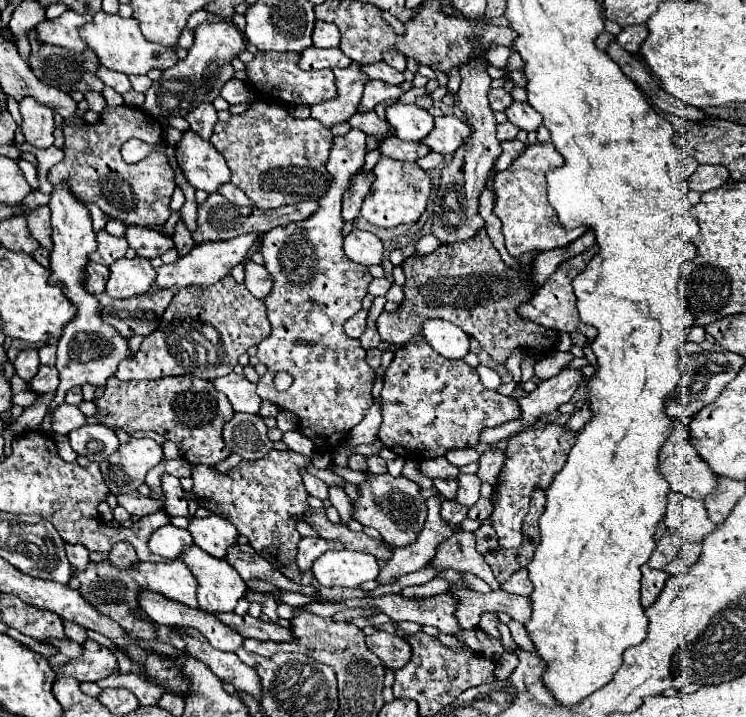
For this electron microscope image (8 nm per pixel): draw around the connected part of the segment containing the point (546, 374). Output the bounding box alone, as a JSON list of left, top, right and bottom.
[534,351,574,379]

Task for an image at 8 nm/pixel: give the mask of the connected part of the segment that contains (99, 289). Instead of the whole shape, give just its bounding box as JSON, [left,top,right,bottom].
[84,263,108,295]

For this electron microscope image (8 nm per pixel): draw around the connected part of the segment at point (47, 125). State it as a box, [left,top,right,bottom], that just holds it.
[22,97,54,149]

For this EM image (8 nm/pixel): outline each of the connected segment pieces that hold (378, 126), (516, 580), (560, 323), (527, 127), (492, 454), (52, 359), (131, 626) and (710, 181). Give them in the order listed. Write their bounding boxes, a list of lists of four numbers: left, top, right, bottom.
[[348,111,394,141],[502,569,532,595],[518,245,598,341],[506,101,542,131],[478,449,504,485],[40,343,56,365],[74,559,198,639],[688,165,730,193]]

